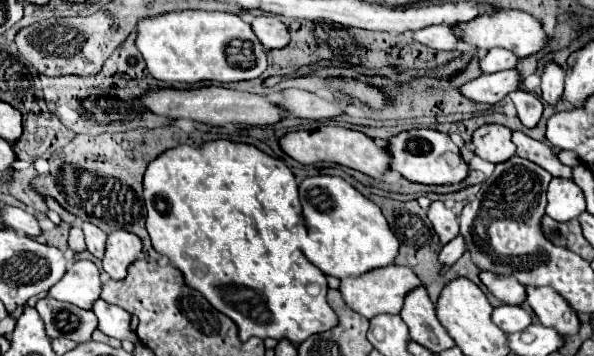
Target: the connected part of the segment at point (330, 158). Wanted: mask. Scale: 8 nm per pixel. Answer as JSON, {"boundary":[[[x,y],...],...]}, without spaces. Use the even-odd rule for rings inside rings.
{"boundary":[[[325,125],[325,127],[319,127],[315,131],[287,133],[279,139],[279,147],[283,149],[283,153],[293,157],[301,165],[337,163],[337,165],[361,171],[361,173],[365,173],[369,177],[375,177],[375,179],[379,179],[389,167],[389,153],[385,151],[385,147],[375,145],[375,141],[371,137],[367,137],[359,131],[351,131],[351,129],[345,129],[345,127],[337,127],[337,125]]]}

